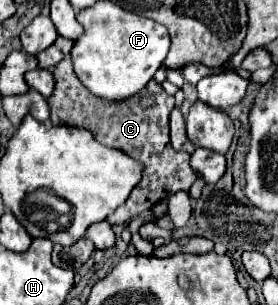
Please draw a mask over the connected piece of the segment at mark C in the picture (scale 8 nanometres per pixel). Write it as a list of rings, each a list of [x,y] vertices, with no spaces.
[[[62,59],[54,71],[54,93],[48,97],[50,105],[50,119],[56,125],[68,125],[78,129],[88,129],[94,133],[96,141],[102,145],[108,145],[112,149],[120,149],[132,159],[138,159],[144,165],[140,183],[132,189],[130,197],[124,201],[122,207],[116,209],[114,215],[110,215],[110,223],[126,223],[134,215],[140,215],[144,211],[150,211],[158,201],[178,193],[178,191],[190,191],[192,183],[196,181],[196,173],[190,167],[190,155],[174,151],[170,145],[170,129],[168,119],[174,109],[174,97],[168,95],[162,85],[158,85],[154,79],[146,83],[146,87],[132,95],[130,99],[122,101],[108,101],[102,97],[92,95],[82,81],[76,77],[72,69],[70,59]]]

